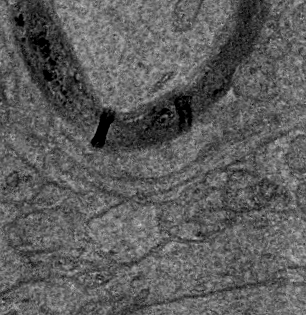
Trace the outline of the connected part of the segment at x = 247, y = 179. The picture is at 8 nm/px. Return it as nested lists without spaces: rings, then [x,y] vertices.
[[[245,171],[230,173],[222,191],[225,207],[235,213],[260,209],[274,195],[273,189],[266,184],[266,181]]]

